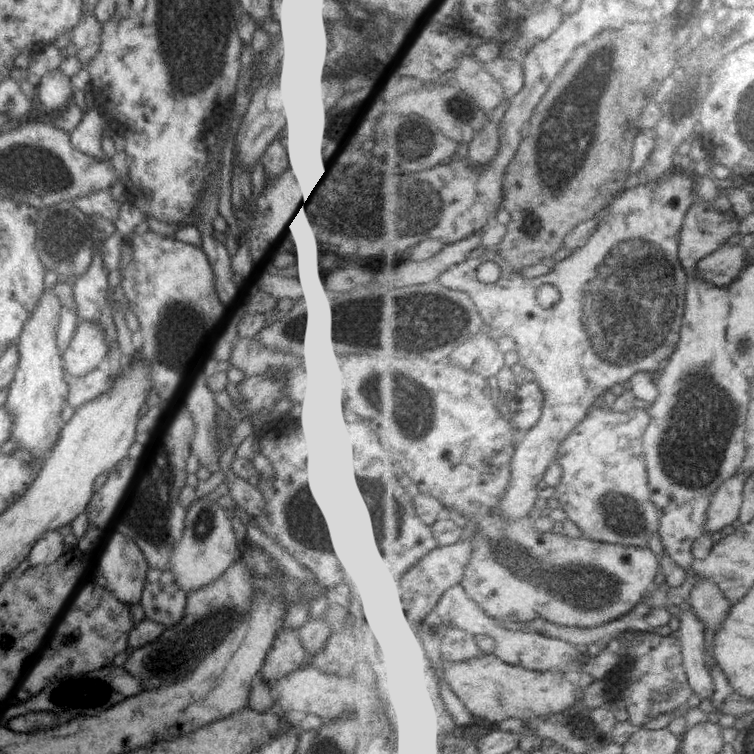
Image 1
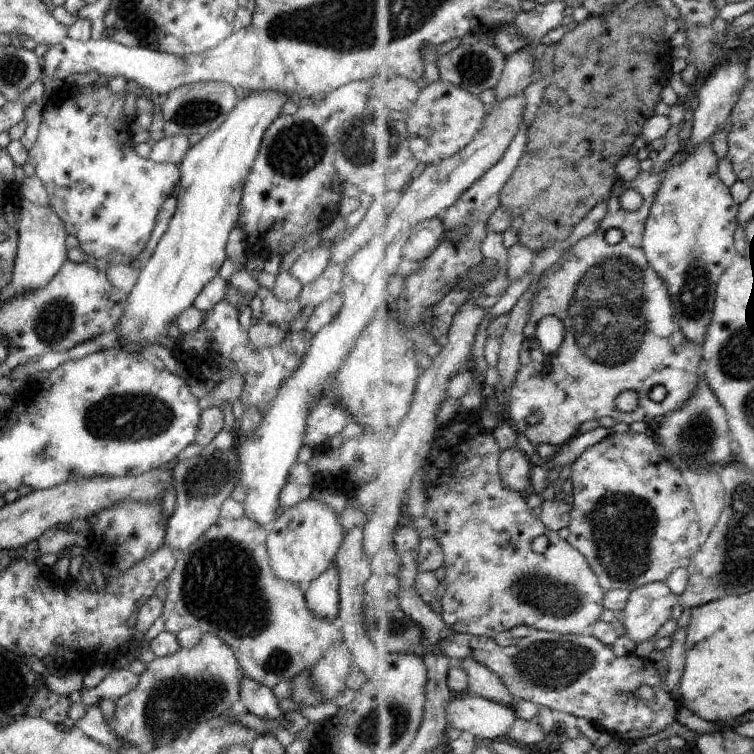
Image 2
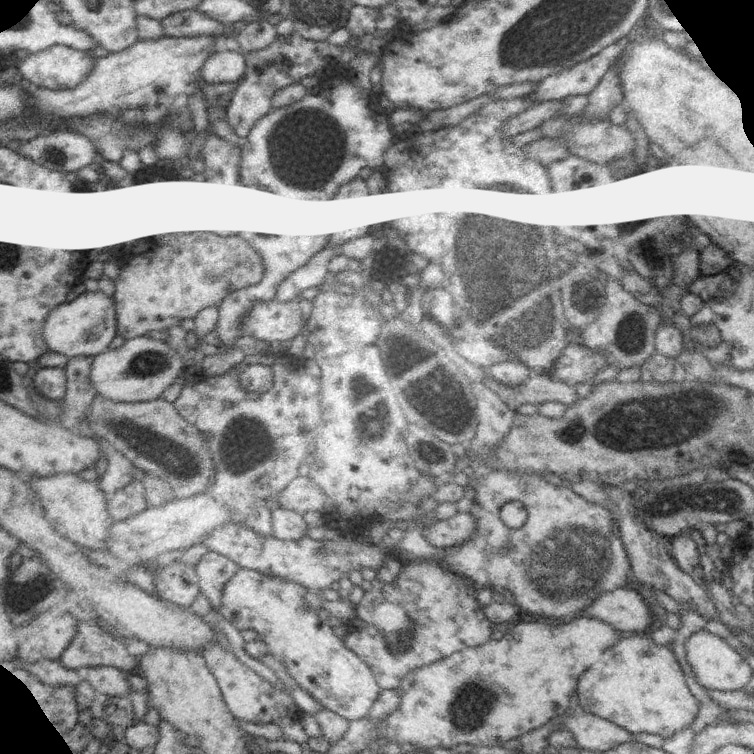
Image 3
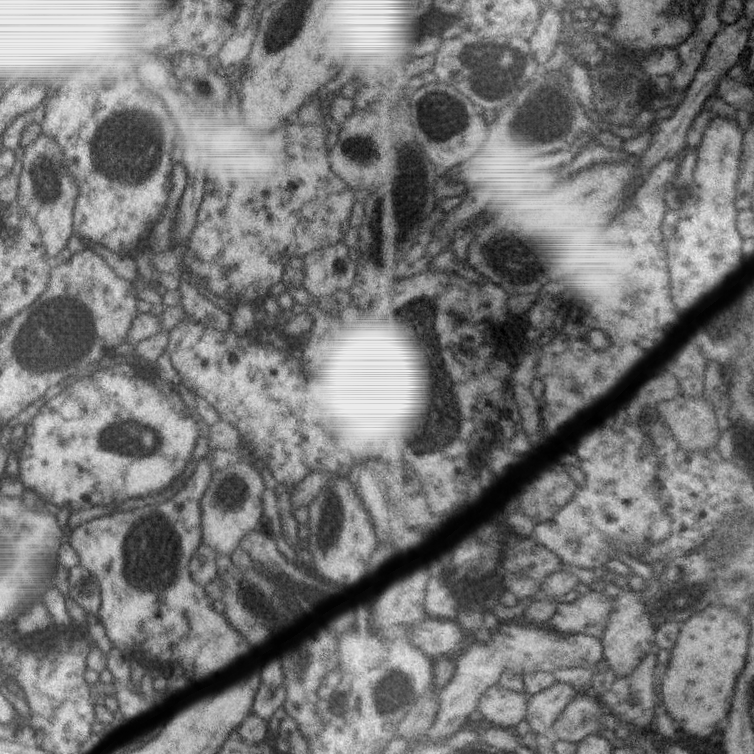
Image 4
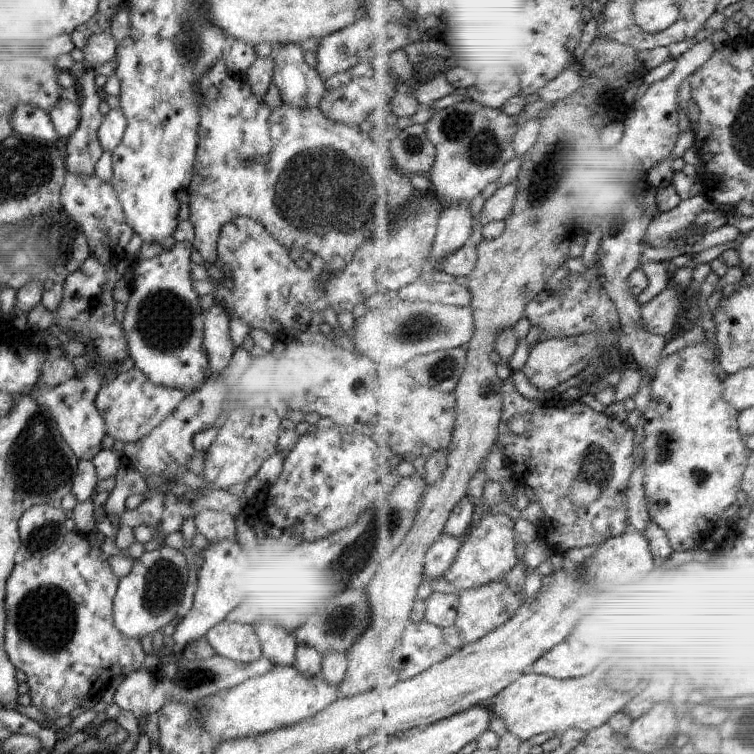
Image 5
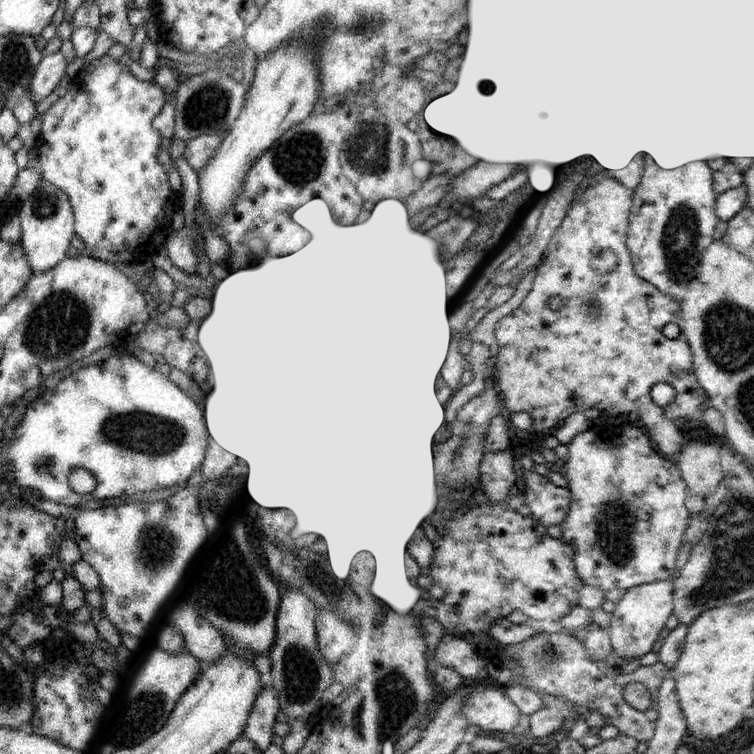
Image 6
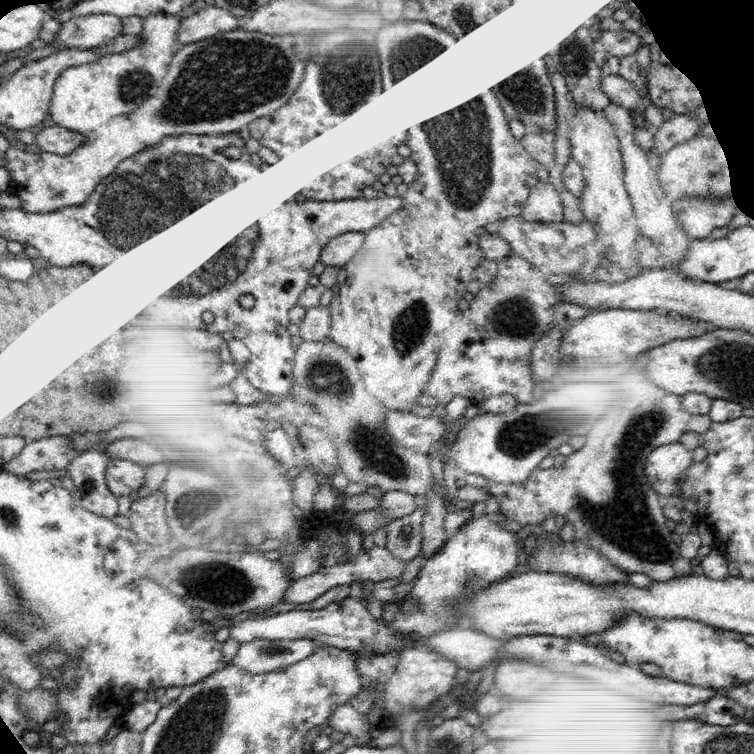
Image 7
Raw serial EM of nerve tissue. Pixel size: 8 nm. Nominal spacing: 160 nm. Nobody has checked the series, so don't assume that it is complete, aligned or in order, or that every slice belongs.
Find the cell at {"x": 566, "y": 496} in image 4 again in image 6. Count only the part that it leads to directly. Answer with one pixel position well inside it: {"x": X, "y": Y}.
{"x": 549, "y": 504}

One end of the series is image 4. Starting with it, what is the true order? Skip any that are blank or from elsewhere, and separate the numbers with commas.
4, 6, 2, 7, 1, 3, 5

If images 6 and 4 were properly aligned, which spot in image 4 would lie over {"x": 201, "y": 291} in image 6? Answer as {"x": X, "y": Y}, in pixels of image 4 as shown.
{"x": 198, "y": 292}

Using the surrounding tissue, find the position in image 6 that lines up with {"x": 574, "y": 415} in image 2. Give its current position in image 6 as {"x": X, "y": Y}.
{"x": 559, "y": 403}

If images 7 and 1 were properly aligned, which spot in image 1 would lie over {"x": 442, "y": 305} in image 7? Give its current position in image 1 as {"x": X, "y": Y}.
{"x": 411, "y": 463}

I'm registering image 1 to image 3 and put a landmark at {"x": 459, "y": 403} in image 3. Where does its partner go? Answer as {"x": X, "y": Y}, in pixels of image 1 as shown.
{"x": 440, "y": 306}

